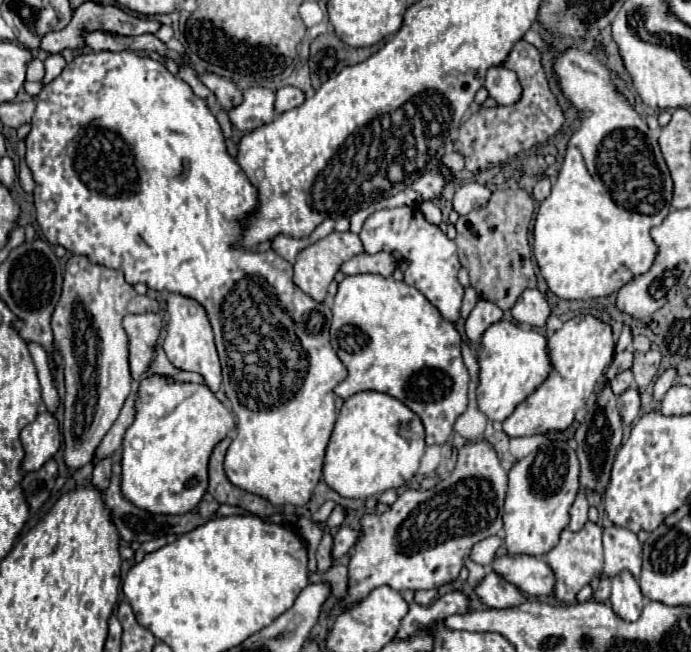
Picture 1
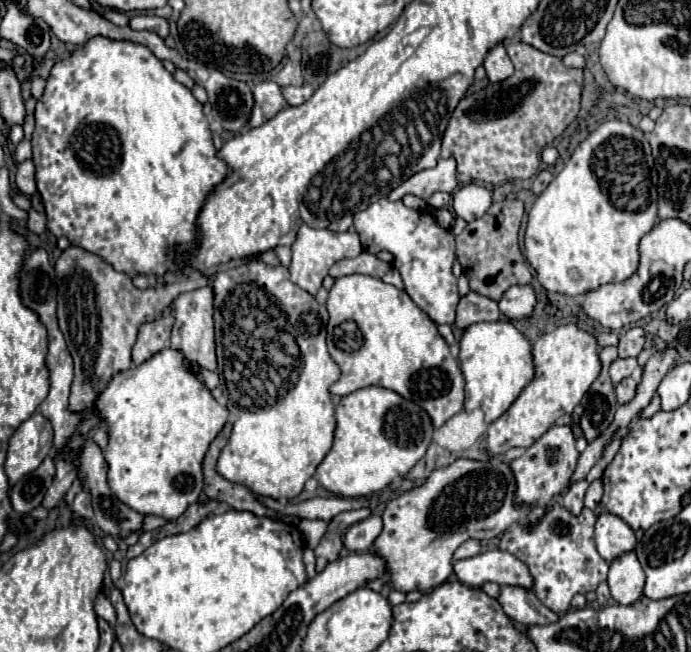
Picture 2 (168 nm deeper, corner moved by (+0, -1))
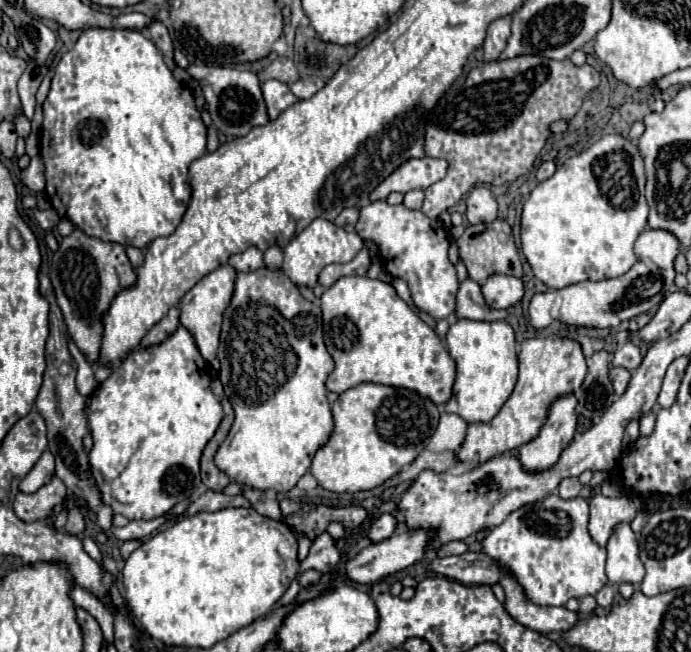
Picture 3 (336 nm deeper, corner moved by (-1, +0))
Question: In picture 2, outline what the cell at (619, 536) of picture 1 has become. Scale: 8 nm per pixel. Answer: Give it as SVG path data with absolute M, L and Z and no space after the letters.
M601 514L595 524L597 552L611 564L619 554L631 552L637 546L633 530L613 514Z

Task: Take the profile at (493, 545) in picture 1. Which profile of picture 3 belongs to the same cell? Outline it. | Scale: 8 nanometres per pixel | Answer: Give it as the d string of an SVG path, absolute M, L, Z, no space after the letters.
M448 541L448 545L442 545L436 555L438 557L446 557L446 555L462 555L466 553L466 545L464 541Z

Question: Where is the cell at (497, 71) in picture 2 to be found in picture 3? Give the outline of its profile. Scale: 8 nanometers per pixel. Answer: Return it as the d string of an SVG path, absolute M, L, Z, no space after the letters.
M510 15L498 17L488 25L486 31L486 41L484 41L484 59L486 61L496 61L502 49L506 47L506 41L510 37Z

